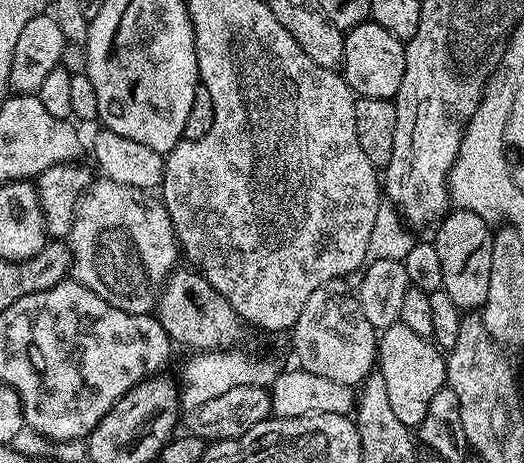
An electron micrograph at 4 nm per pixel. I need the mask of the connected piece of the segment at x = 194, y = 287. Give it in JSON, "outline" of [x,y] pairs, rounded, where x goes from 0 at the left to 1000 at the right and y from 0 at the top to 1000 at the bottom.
{"outline":[[[332,579],[303,635],[296,659],[296,683],[307,695],[311,715],[319,715],[324,739],[355,745],[361,758],[382,754],[445,754],[462,743],[460,726],[471,717],[460,683],[393,611],[382,587],[366,579]]]}

